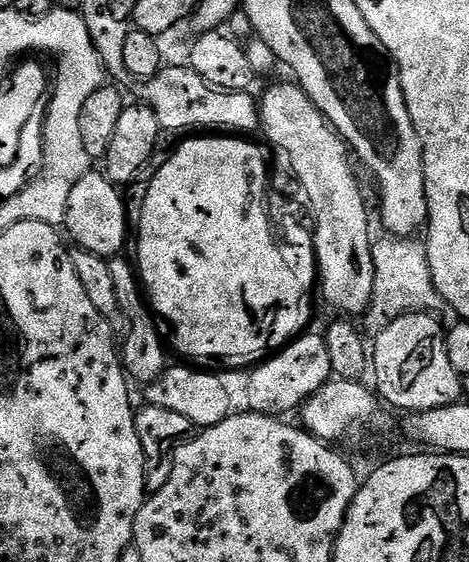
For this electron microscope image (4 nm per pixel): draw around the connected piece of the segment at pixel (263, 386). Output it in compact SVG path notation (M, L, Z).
M304 332L267 359L264 365L259 365L252 371L251 378L247 381L246 408L253 413L279 417L287 415L283 413L293 412L294 409L296 412L333 377L329 347L319 333Z

